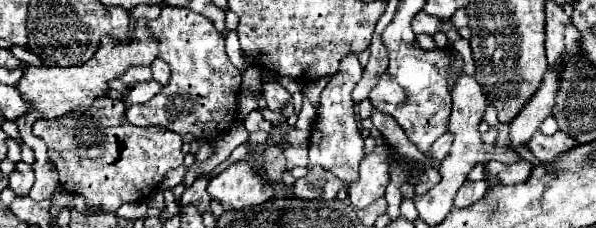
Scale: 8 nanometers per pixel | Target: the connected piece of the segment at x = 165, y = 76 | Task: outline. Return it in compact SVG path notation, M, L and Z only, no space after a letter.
M157 58L153 64L151 64L151 70L153 70L153 78L159 82L159 84L165 84L169 82L171 78L171 70L169 70L169 64L161 58Z

